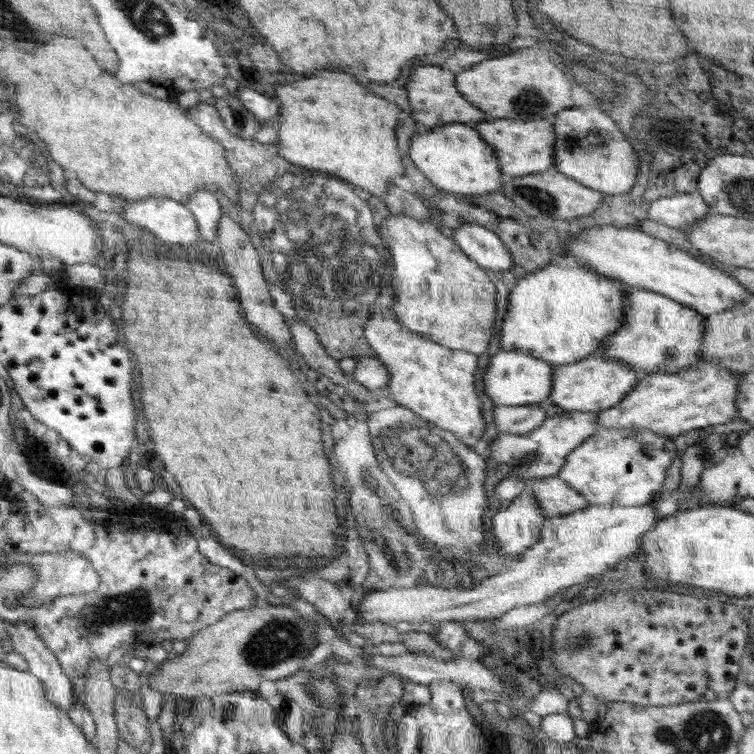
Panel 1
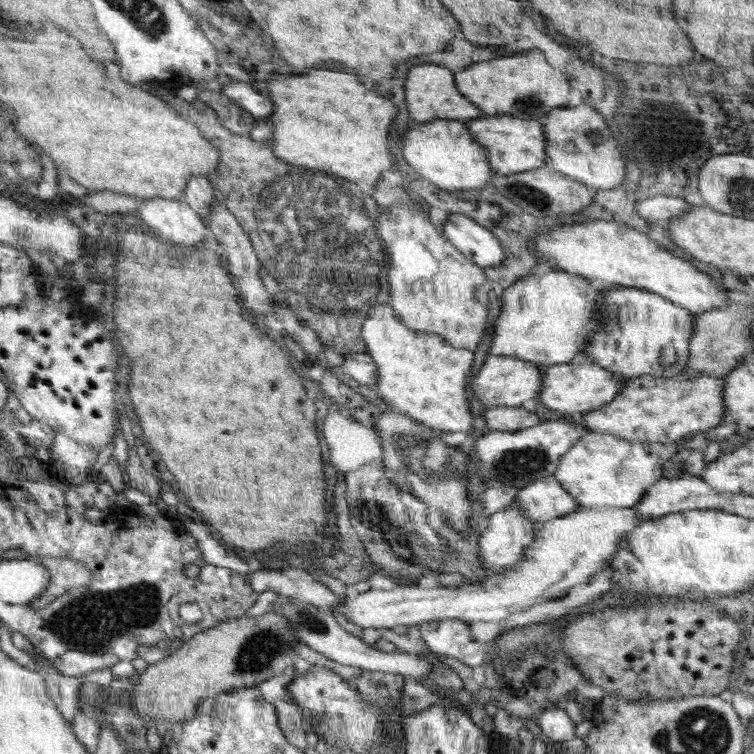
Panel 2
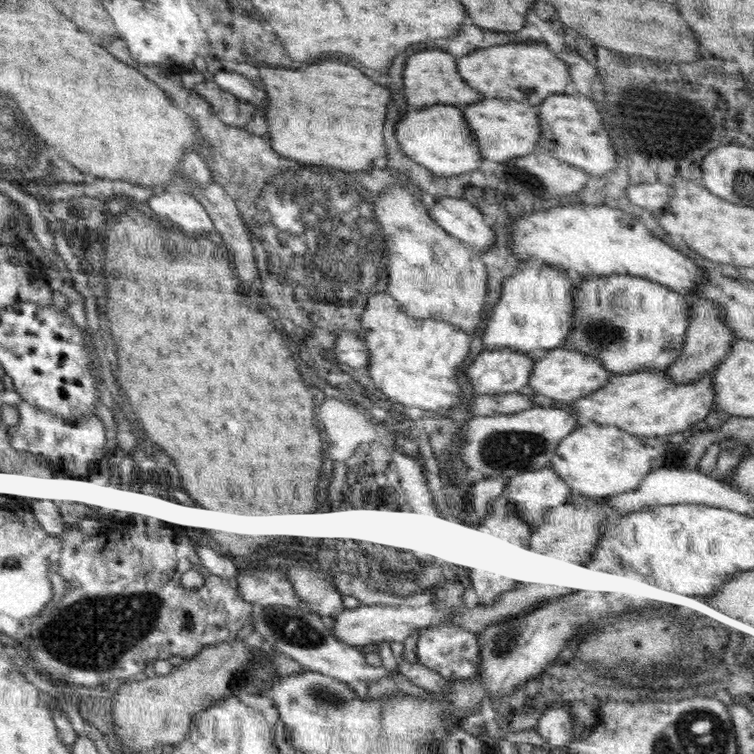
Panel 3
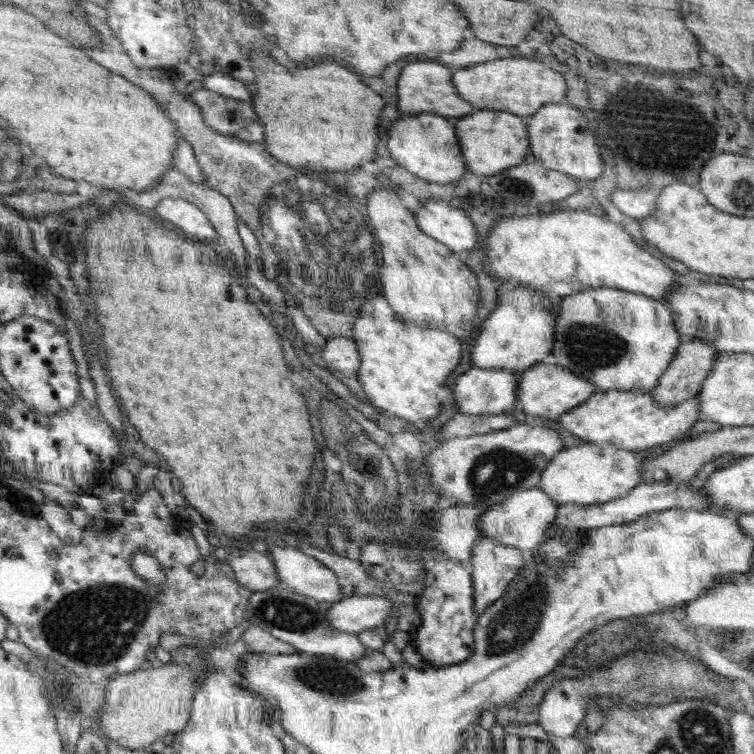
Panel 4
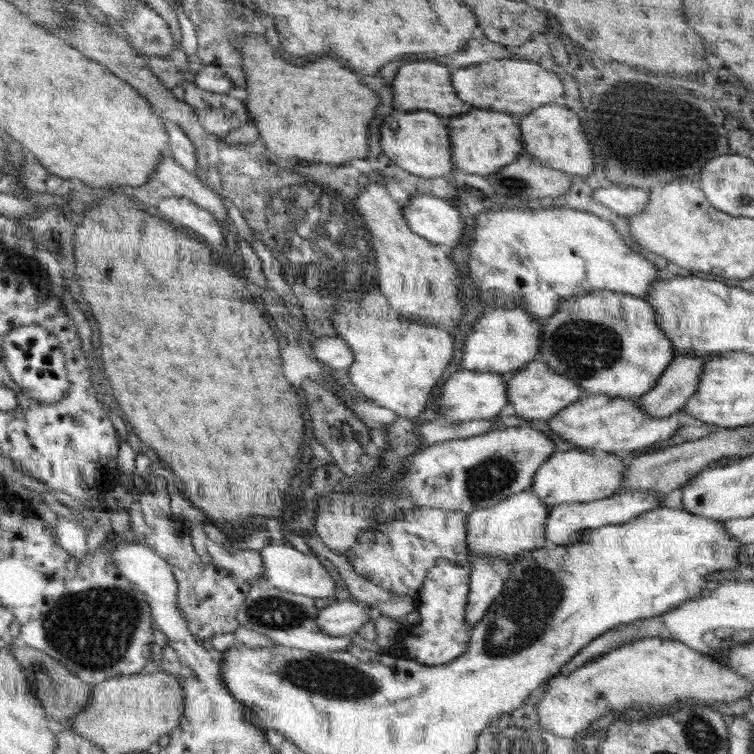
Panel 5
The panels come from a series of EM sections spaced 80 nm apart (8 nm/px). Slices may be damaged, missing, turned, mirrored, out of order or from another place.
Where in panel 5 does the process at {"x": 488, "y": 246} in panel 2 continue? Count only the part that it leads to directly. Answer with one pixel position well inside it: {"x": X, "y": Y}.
{"x": 432, "y": 218}

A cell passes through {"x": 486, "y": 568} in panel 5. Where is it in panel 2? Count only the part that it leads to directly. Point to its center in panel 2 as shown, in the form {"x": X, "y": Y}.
{"x": 509, "y": 534}

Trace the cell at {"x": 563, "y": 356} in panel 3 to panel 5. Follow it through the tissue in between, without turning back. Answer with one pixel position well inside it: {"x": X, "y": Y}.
{"x": 536, "y": 392}

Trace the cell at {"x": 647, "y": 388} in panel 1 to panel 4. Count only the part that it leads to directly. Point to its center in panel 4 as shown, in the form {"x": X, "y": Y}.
{"x": 632, "y": 419}

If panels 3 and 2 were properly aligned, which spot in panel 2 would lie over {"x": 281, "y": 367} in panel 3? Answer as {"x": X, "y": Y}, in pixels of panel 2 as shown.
{"x": 279, "y": 374}

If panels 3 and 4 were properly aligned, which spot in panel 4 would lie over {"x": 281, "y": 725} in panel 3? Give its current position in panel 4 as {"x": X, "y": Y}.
{"x": 284, "y": 710}

